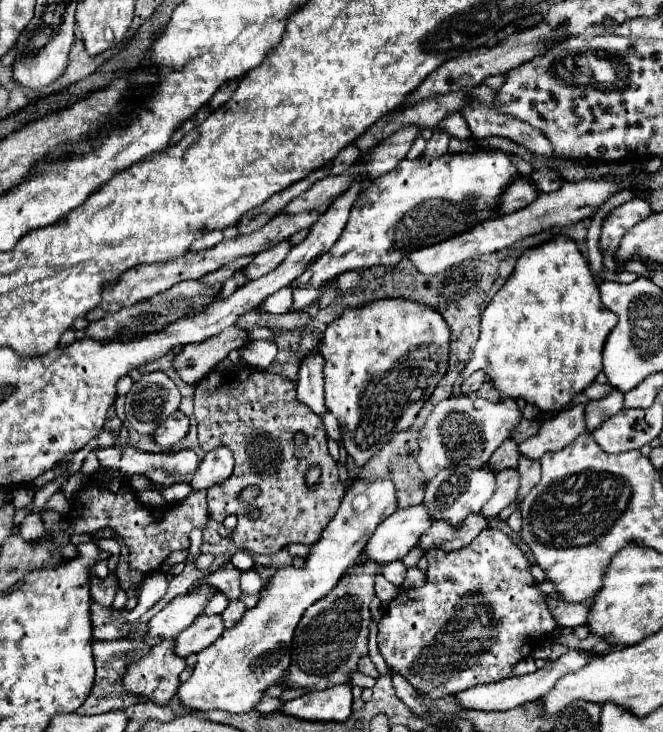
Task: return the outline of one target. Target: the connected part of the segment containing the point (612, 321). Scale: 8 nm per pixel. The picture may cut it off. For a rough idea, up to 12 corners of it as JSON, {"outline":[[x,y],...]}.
{"outline":[[572,240],[520,256],[460,382],[560,412],[618,316]]}

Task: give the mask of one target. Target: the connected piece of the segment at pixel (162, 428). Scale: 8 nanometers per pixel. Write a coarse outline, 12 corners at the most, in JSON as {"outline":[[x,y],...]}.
{"outline":[[176,410],[152,434],[172,448],[188,432],[188,418]]}

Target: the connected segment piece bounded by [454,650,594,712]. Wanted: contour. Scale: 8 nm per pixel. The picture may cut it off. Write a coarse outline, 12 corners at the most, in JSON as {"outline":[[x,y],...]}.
{"outline":[[570,650],[526,676],[474,686],[454,698],[466,710],[510,710],[546,694],[594,654]]}

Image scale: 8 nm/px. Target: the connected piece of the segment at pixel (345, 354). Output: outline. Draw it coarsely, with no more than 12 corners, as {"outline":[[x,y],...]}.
{"outline":[[382,298],[328,324],[326,408],[364,466],[448,372],[432,306]]}

